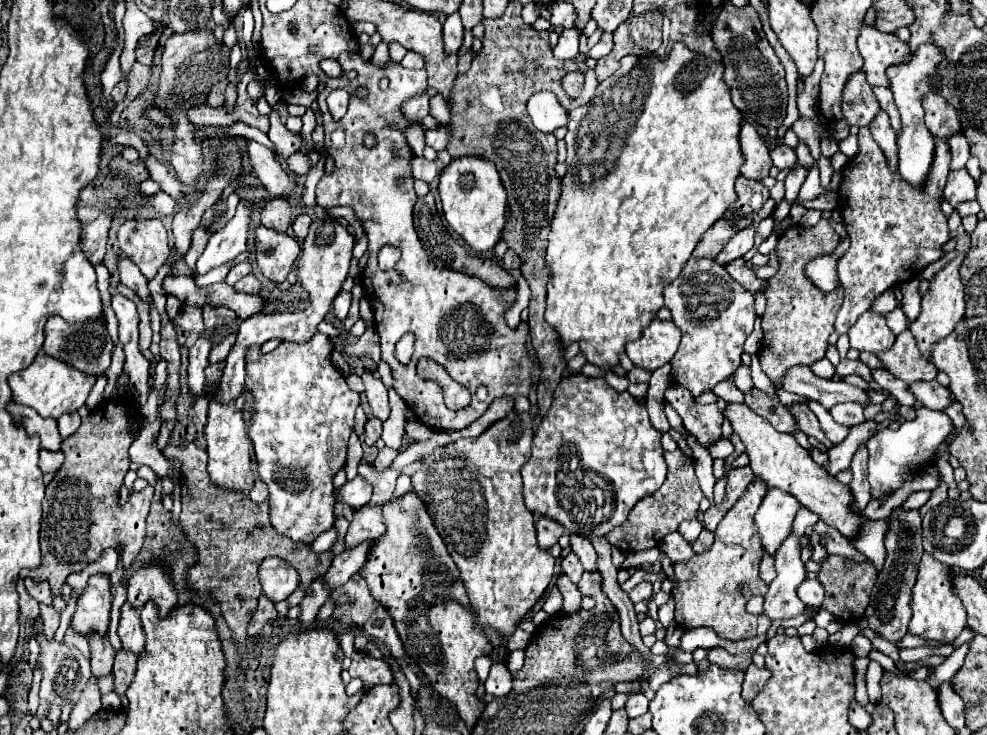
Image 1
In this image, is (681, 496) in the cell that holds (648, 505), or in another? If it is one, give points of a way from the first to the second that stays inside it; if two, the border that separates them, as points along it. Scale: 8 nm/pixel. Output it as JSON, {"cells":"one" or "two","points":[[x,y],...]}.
{"cells":"one","points":[[665,502]]}

